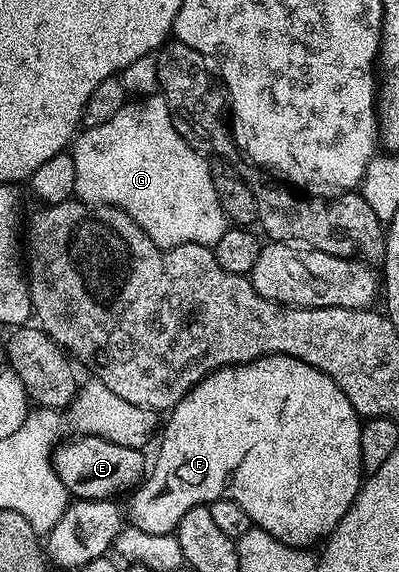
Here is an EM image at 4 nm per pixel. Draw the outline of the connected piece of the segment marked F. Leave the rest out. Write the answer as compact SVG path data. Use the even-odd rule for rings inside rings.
M269 354L254 359L251 363L237 363L234 367L222 367L210 375L205 375L175 407L170 408L165 416L160 438L157 440L157 443L159 442L158 456L152 459L152 470L145 476L144 482L133 488L132 494L129 496L129 498L131 497L130 501L125 503L125 518L128 520L129 526L144 529L144 533L170 537L177 532L180 517L184 517L184 513L188 513L188 509L208 505L220 498L231 499L236 501L236 505L240 505L240 509L244 509L244 513L248 513L253 526L263 527L269 535L276 537L276 541L289 547L313 548L315 546L313 543L321 544L336 529L336 525L340 525L344 513L348 513L352 501L358 496L358 491L362 487L364 478L360 461L360 429L362 425L363 420L352 409L348 397L344 397L340 385L336 385L336 381L332 381L330 375L318 374L317 369L296 357Z

